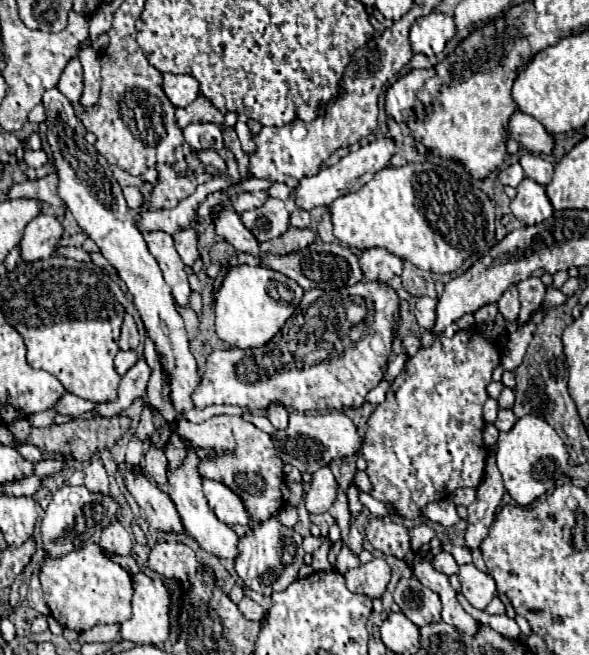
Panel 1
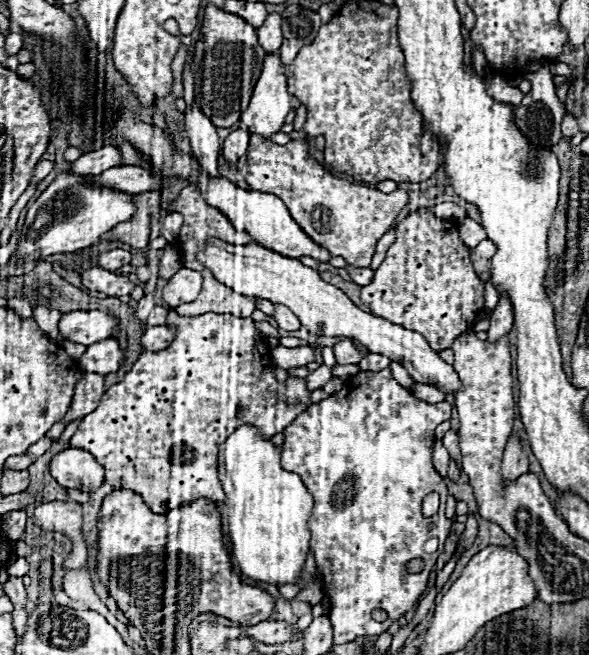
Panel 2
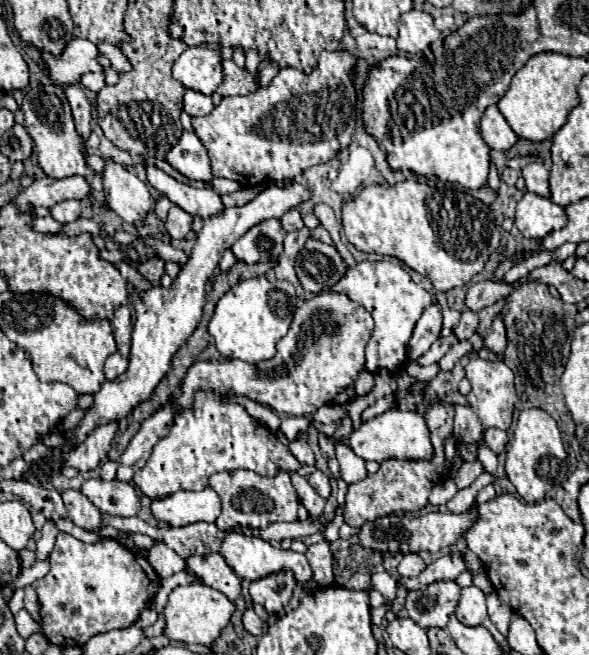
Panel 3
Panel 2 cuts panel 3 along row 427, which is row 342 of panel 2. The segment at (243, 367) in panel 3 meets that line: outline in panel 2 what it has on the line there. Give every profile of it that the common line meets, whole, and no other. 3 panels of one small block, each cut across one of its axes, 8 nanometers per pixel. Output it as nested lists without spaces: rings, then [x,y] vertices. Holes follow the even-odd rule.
[[[150,326],[148,332],[144,332],[144,336],[142,336],[142,346],[144,346],[144,350],[158,352],[158,350],[168,348],[170,342],[174,340],[174,336],[176,336],[176,330],[170,326]]]

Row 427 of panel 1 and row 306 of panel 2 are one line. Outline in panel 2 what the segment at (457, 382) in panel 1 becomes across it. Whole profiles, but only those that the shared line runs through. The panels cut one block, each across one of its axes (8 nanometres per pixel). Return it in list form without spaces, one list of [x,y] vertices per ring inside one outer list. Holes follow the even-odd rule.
[[[418,208],[398,222],[396,240],[360,298],[376,316],[422,334],[430,348],[440,352],[474,326],[484,308],[484,282],[472,268],[470,248],[460,240],[458,224]]]

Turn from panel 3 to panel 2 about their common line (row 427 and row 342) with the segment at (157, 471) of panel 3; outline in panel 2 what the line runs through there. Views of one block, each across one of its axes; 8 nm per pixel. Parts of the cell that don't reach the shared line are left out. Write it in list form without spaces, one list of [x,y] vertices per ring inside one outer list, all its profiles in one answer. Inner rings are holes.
[[[170,310],[168,314],[168,326],[176,328],[176,340],[160,352],[142,352],[138,356],[138,360],[134,362],[132,370],[126,372],[126,376],[114,384],[112,388],[108,388],[98,404],[98,408],[88,414],[78,430],[74,432],[70,446],[72,448],[82,448],[86,452],[90,452],[98,464],[104,466],[106,470],[106,482],[110,482],[114,488],[128,488],[134,490],[136,494],[142,496],[144,504],[156,512],[156,514],[164,514],[172,508],[180,508],[186,502],[194,502],[198,498],[208,498],[212,502],[222,502],[224,500],[224,490],[222,484],[218,480],[218,472],[216,472],[216,456],[218,456],[218,446],[240,426],[240,424],[252,424],[256,428],[260,428],[262,436],[272,438],[274,434],[280,434],[300,412],[304,412],[304,408],[308,408],[310,404],[310,392],[306,390],[306,382],[302,378],[288,378],[284,384],[280,384],[274,374],[272,374],[272,356],[270,356],[270,348],[264,342],[264,336],[254,328],[254,320],[252,318],[236,318],[236,316],[228,316],[228,314],[202,314],[196,318],[184,318],[178,316],[176,310]]]

